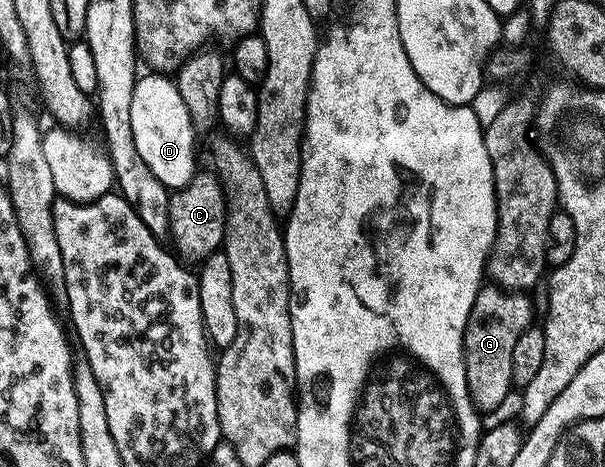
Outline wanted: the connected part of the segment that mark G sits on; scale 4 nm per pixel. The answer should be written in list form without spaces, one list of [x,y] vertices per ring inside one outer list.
[[[486,284],[474,300],[474,308],[464,329],[464,363],[468,391],[481,412],[498,409],[507,400],[508,393],[514,390],[514,343],[534,322],[532,302],[528,297],[521,291],[508,291],[495,284]]]

